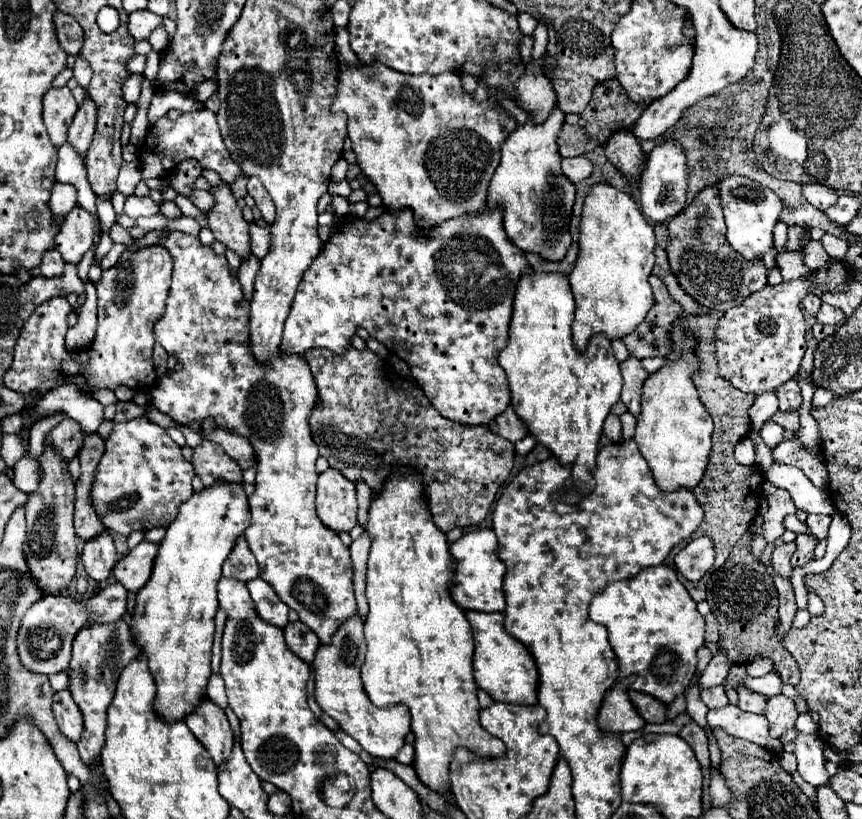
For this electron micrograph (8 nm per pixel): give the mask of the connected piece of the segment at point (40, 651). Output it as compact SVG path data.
M106 586L90 600L74 602L62 594L44 596L38 604L34 604L22 618L22 626L18 632L18 654L24 664L24 668L40 674L56 674L62 670L68 670L70 652L72 652L72 640L76 632L92 622L118 622L122 620L126 612L126 600L128 590L124 586Z

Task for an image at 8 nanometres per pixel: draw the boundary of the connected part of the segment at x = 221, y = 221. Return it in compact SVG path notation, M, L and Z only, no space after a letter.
M220 182L218 186L210 186L208 192L214 196L214 208L210 208L210 212L202 212L208 228L226 248L234 250L240 258L246 258L250 254L248 222L244 220L230 186Z

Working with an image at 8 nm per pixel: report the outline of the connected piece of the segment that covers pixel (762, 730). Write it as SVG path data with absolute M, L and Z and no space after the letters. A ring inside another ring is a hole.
M724 706L722 710L710 710L708 712L708 726L722 728L730 736L744 738L748 742L754 742L762 748L768 748L772 752L780 752L782 744L776 738L770 738L768 734L768 720L764 716L746 714L738 706Z

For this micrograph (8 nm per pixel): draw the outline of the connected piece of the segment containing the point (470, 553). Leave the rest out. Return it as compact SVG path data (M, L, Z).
M490 528L474 530L464 534L460 540L450 544L450 552L456 558L456 576L454 584L450 584L450 592L462 610L480 610L480 612L504 612L504 572L506 564L502 564L498 556L498 538Z

